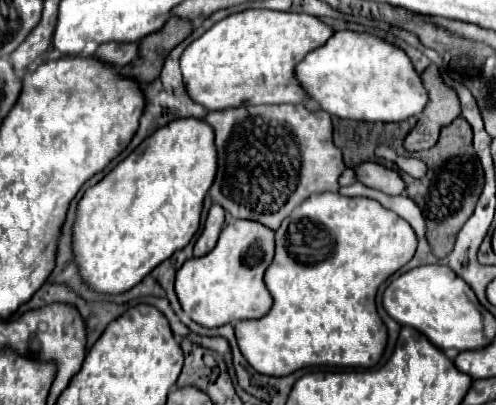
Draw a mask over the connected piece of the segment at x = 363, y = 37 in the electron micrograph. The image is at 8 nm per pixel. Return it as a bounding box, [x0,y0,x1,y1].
[296,30,428,122]

